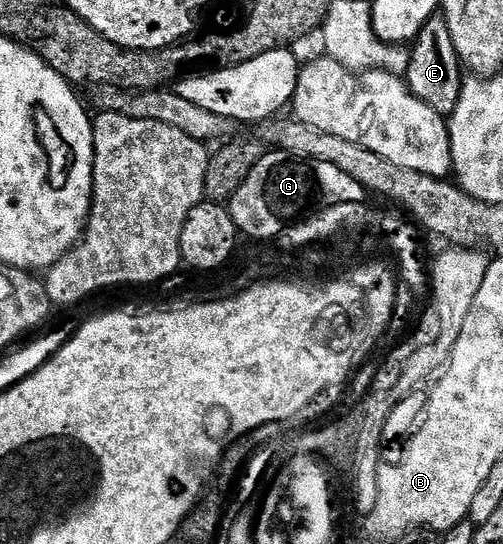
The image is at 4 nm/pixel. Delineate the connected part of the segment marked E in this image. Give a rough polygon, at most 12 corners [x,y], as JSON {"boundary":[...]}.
{"boundary":[[442,16],[423,23],[410,47],[405,81],[449,116],[465,66]]}

